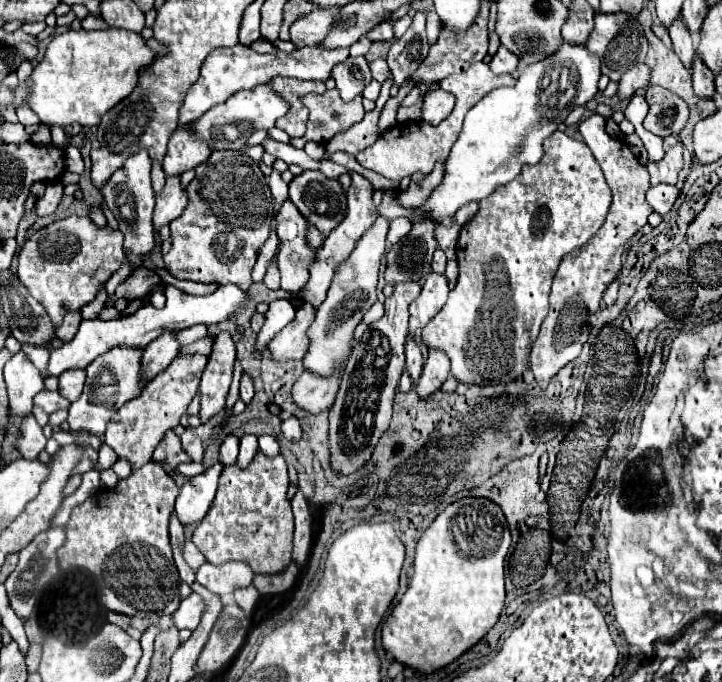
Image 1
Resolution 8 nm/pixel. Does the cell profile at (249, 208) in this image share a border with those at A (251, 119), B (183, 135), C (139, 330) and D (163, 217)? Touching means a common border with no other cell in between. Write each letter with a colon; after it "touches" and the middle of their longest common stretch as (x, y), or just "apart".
A: touches (227, 149)
B: touches (205, 161)
C: touches (234, 285)
D: touches (185, 207)

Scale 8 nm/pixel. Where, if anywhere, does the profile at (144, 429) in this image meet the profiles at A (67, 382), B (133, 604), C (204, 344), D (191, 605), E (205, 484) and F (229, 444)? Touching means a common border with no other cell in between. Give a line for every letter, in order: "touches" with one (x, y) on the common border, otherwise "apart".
A: apart
B: touches (143, 465)
C: touches (197, 352)
D: apart
E: apart
F: apart

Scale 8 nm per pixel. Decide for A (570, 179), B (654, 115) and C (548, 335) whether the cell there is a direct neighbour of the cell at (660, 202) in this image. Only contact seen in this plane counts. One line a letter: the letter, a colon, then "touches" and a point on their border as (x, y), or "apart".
A: apart
B: apart
C: touches (647, 201)

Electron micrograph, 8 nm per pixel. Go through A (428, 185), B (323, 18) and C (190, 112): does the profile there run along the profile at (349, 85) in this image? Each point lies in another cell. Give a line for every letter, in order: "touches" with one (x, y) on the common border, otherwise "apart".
A: apart
B: apart
C: touches (337, 65)

